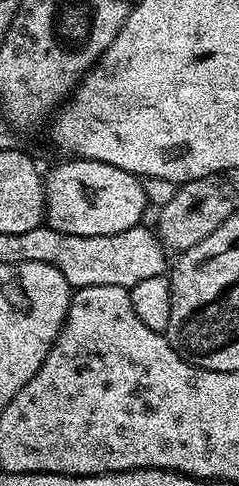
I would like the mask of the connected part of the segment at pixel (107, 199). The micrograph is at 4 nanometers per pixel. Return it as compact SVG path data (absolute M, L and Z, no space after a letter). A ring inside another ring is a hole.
M65 158L62 164L54 166L44 177L45 182L45 218L48 227L59 230L63 234L79 234L87 238L95 238L103 234L123 234L123 230L131 230L142 223L147 209L145 185L142 177L133 176L127 170L119 170L119 166L111 166L107 162L87 160L84 158Z

